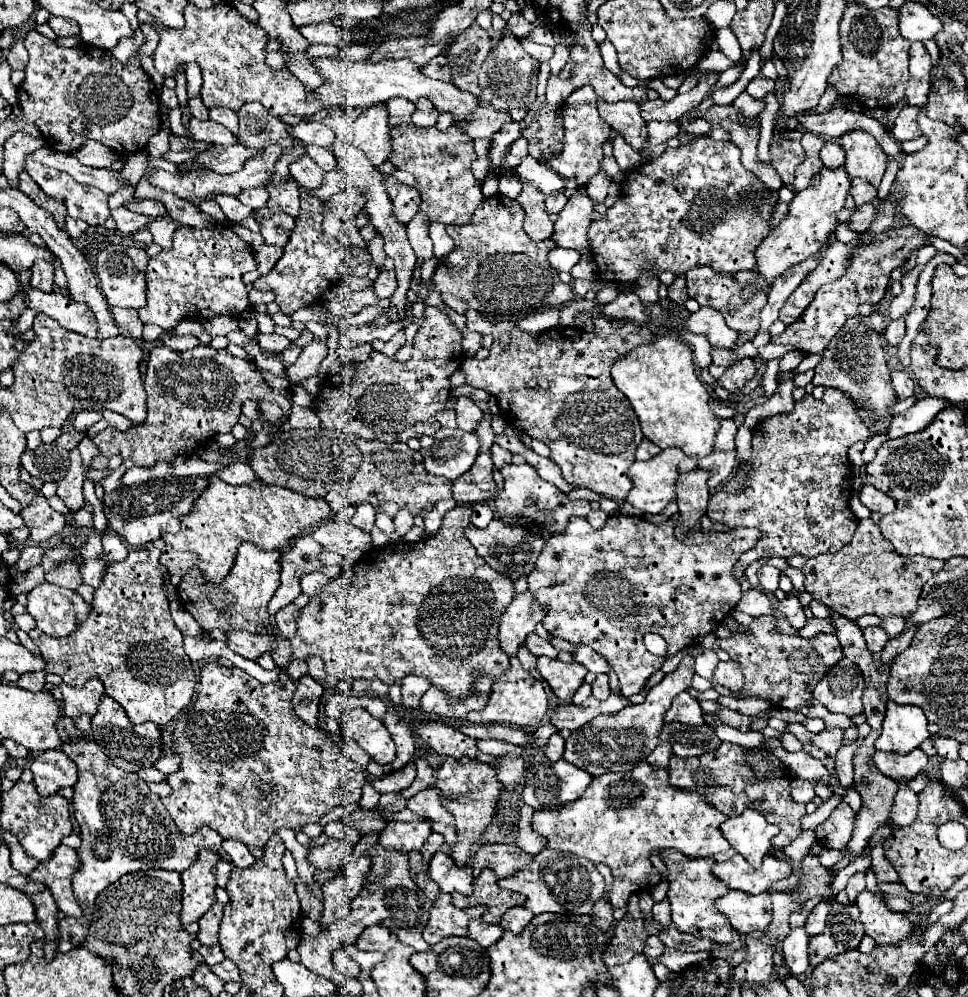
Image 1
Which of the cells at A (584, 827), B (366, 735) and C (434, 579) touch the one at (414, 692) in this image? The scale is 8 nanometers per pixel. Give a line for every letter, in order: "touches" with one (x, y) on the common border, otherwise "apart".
A: apart
B: apart
C: touches (418, 675)

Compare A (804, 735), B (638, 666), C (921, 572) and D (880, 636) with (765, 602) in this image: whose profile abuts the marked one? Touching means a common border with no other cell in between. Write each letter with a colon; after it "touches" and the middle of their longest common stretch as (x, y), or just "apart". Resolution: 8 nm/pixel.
A: apart
B: touches (738, 600)
C: apart
D: apart

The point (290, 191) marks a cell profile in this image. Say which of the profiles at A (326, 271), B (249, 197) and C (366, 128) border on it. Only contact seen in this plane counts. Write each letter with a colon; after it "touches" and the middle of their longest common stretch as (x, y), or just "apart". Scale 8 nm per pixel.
A: touches (300, 206)
B: touches (268, 193)
C: apart

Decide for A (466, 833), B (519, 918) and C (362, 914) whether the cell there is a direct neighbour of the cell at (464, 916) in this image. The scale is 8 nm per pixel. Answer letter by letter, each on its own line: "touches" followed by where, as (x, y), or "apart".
A: apart
B: apart
C: touches (425, 926)

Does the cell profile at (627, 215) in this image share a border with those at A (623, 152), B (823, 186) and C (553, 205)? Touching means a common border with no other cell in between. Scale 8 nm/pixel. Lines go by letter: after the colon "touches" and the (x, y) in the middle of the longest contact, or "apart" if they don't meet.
A: touches (633, 169)
B: touches (757, 246)
C: apart

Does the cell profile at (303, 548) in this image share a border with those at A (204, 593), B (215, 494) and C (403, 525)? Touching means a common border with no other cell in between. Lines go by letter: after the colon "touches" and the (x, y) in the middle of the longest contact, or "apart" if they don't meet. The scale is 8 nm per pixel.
A: touches (276, 588)
B: touches (292, 541)
C: apart

